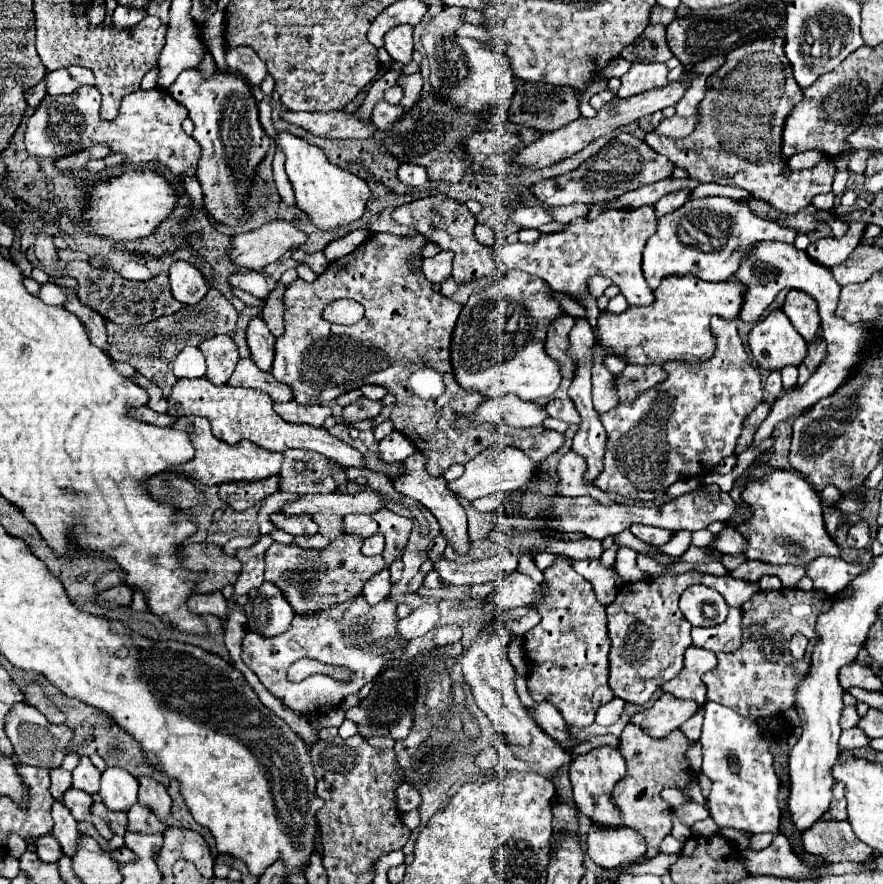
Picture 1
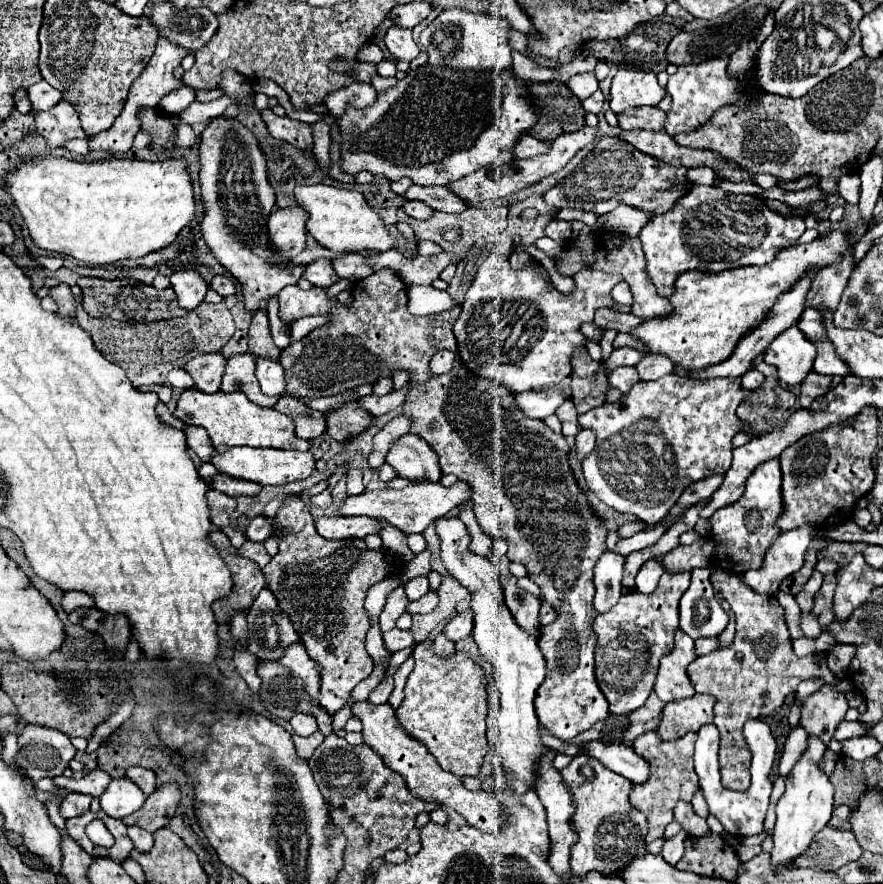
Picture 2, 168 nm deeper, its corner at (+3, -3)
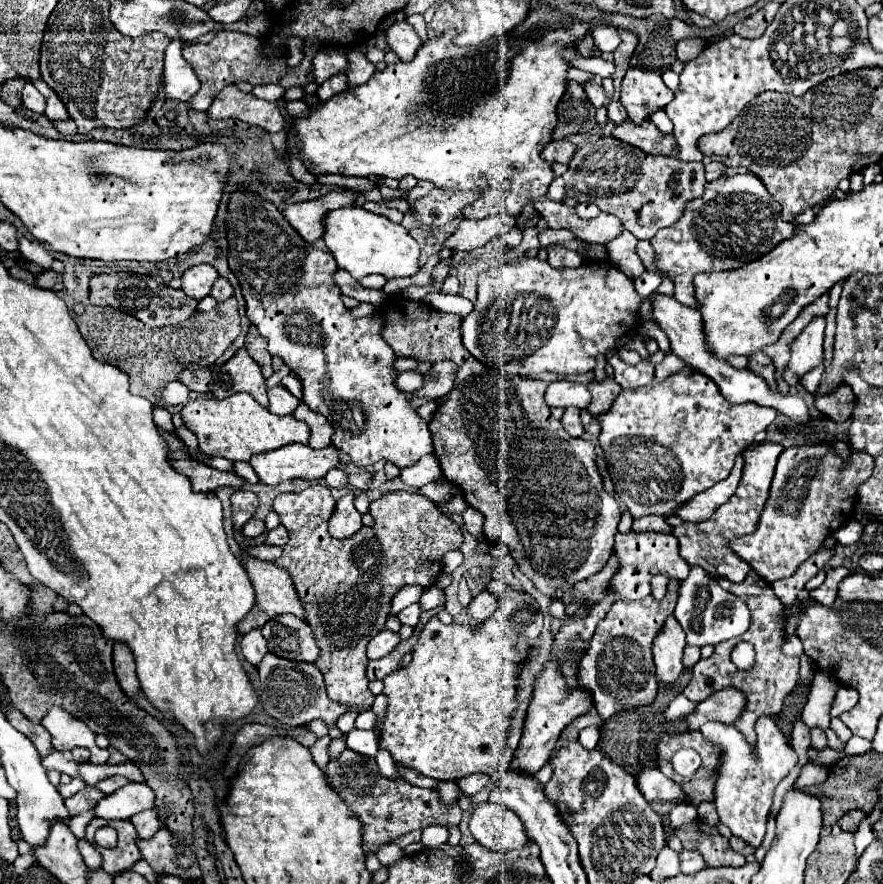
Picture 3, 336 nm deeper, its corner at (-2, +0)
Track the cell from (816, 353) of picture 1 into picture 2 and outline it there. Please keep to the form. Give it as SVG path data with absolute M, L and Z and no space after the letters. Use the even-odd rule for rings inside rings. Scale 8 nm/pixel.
M812 370L812 372L806 376L806 380L802 382L802 386L800 386L800 396L798 396L800 406L802 406L802 408L808 408L814 398L824 396L824 394L828 392L830 382L832 382L832 376L818 374L818 372Z

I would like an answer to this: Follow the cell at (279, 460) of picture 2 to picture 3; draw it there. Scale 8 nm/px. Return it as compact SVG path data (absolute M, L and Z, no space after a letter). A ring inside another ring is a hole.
M293 443L293 445L285 445L281 449L275 449L275 451L255 455L255 457L251 457L249 463L265 485L279 485L281 481L287 481L287 479L303 479L303 481L323 479L327 475L327 471L339 467L341 461L339 461L339 449L335 445L323 447L323 449L311 449L309 445Z

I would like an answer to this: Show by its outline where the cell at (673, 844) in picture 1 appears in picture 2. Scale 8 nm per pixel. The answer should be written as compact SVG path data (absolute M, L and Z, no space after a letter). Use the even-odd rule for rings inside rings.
M680 830L676 836L672 836L672 838L668 838L664 842L664 846L662 846L662 858L668 864L674 866L682 858L682 854L684 854L684 840L686 838L688 838L688 834L684 830Z

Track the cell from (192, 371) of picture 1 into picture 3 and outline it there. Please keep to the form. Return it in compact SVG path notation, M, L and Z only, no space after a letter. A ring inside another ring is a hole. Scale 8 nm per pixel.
M171 381L171 383L167 383L165 387L163 387L163 391L161 391L161 403L163 403L163 407L167 407L167 409L171 409L171 407L183 407L187 401L189 401L189 389L183 385L183 383L179 383L179 381Z

